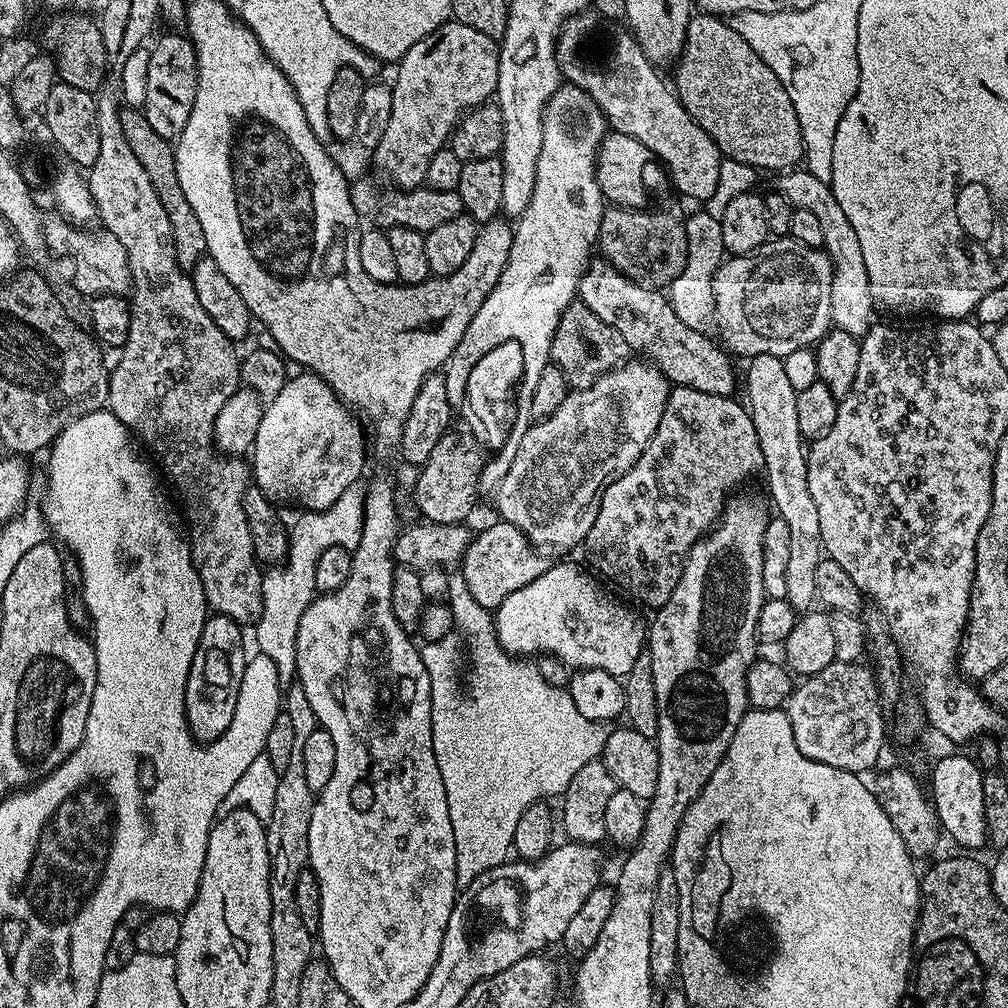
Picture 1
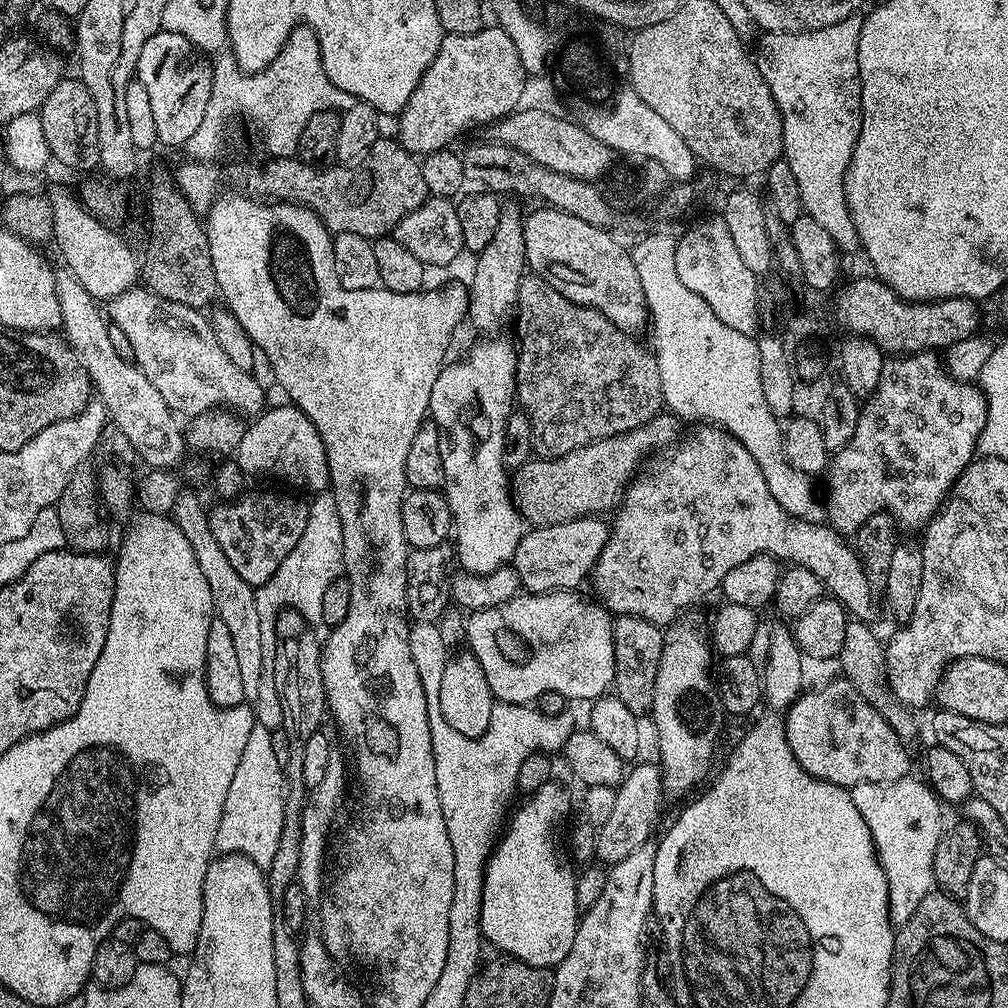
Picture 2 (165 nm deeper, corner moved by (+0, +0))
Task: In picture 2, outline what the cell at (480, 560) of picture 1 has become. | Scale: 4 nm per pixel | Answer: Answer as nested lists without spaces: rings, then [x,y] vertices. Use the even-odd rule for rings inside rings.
[[[583,516],[577,520],[541,528],[529,527],[522,542],[518,542],[518,550],[511,563],[520,575],[521,589],[532,594],[579,589],[579,584],[591,577],[592,567],[598,562],[606,546],[609,531],[609,521],[600,516]]]

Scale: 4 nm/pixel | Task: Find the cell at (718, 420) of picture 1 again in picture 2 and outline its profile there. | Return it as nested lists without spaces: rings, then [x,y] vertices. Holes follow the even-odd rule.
[[[932,350],[913,352],[901,355],[899,358],[889,359],[885,363],[875,392],[872,393],[870,399],[860,409],[858,430],[854,430],[854,438],[850,438],[850,442],[846,442],[846,446],[842,446],[834,453],[826,469],[826,477],[828,476],[826,520],[829,525],[832,523],[833,529],[828,528],[829,525],[827,523],[807,524],[801,520],[794,519],[792,516],[788,516],[786,510],[782,510],[782,506],[778,506],[778,502],[774,502],[774,494],[770,494],[770,486],[766,486],[766,478],[762,478],[762,470],[758,466],[758,462],[754,462],[754,454],[750,454],[750,450],[746,450],[746,446],[742,446],[742,442],[738,438],[731,436],[724,428],[718,428],[716,425],[707,422],[693,427],[696,429],[688,437],[685,435],[679,442],[671,445],[667,450],[661,451],[633,479],[627,490],[624,491],[624,499],[614,512],[616,521],[613,519],[610,524],[606,546],[602,550],[598,562],[592,567],[590,584],[596,587],[596,592],[600,595],[597,596],[599,603],[603,604],[609,612],[616,616],[637,616],[651,624],[668,626],[679,617],[676,616],[679,612],[686,611],[691,604],[698,603],[703,596],[710,595],[715,588],[717,591],[723,585],[726,574],[730,574],[730,570],[734,570],[734,566],[742,566],[742,562],[747,562],[749,558],[754,558],[758,554],[766,552],[781,562],[787,562],[789,565],[797,568],[810,570],[810,574],[818,574],[818,578],[824,583],[825,589],[835,599],[839,600],[855,619],[865,622],[875,621],[877,593],[874,591],[872,584],[867,581],[864,564],[860,561],[855,547],[849,541],[847,544],[836,532],[841,532],[842,535],[849,535],[848,537],[851,537],[858,532],[859,528],[871,515],[878,514],[879,512],[887,512],[891,515],[901,529],[903,527],[917,528],[917,530],[923,529],[926,524],[932,521],[932,517],[939,512],[940,505],[947,500],[948,493],[952,491],[956,480],[963,474],[966,466],[971,464],[977,455],[980,447],[980,435],[986,426],[986,410],[988,407],[986,406],[986,398],[983,392],[980,391],[975,383],[954,379],[948,373],[947,367],[942,363],[941,357],[939,360],[936,356],[939,355]]]

